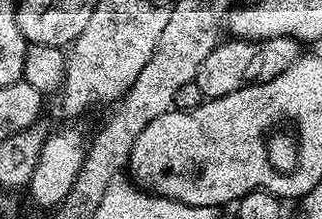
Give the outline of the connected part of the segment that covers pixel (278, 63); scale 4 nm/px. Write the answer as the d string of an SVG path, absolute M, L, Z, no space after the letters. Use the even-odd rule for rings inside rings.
M273 37L272 39L237 39L228 38L220 41L205 57L201 69L195 78L197 89L201 89L204 100L220 99L229 93L237 93L237 89L245 89L249 85L257 85L265 81L273 81L273 77L281 77L289 65L296 63L301 54L298 39L289 37Z

